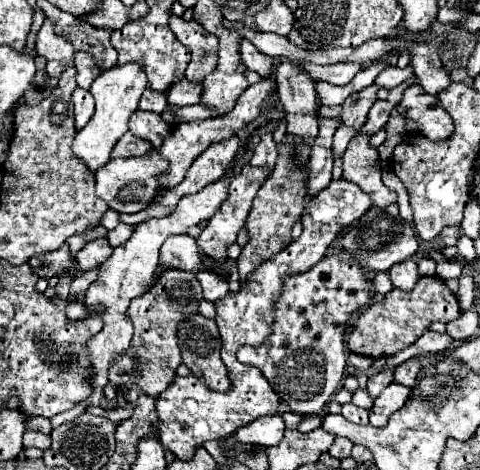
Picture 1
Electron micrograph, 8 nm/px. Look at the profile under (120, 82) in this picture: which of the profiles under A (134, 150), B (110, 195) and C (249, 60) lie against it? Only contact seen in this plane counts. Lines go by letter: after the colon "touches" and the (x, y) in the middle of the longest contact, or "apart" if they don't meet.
A: touches (115, 143)
B: touches (102, 166)
C: apart

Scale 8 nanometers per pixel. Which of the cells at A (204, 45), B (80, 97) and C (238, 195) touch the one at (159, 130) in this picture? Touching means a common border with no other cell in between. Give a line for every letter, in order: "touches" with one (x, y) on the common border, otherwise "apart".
A: apart
B: apart
C: apart

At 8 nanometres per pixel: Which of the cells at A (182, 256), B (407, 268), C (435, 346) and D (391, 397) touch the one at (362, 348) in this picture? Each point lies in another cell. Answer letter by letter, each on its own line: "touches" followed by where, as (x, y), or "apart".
A: apart
B: touches (409, 289)
C: touches (407, 346)
D: apart

